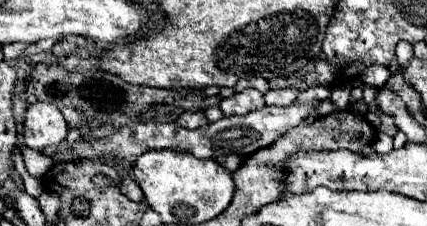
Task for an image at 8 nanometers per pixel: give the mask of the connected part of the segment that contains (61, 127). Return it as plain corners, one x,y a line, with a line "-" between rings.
34,102
24,112
22,140
34,148
44,150
46,146
58,144
66,138
68,124
62,118
62,112
50,102

